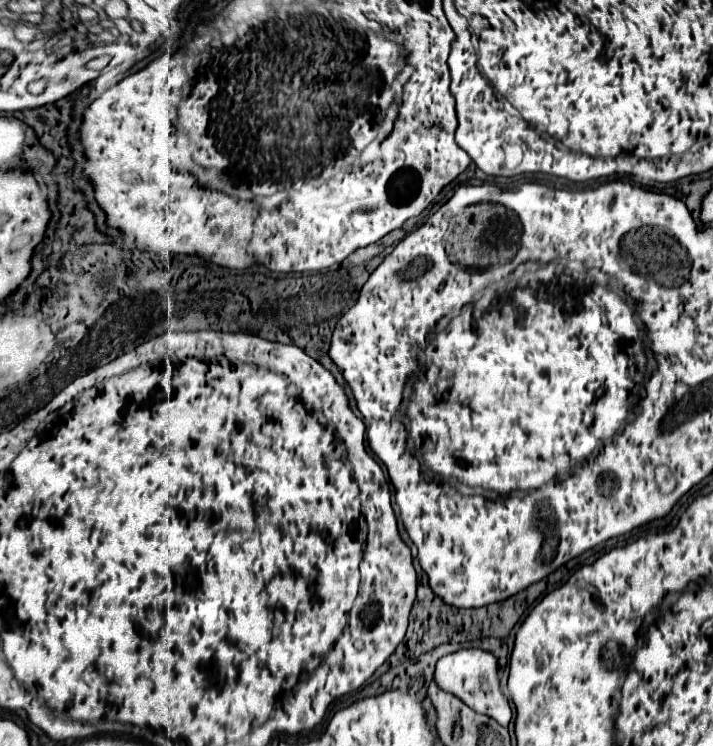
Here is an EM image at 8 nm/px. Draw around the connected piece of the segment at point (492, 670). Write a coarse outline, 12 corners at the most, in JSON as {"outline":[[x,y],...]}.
{"outline":[[482,649],[436,663],[434,681],[476,713],[508,725],[498,663]]}

